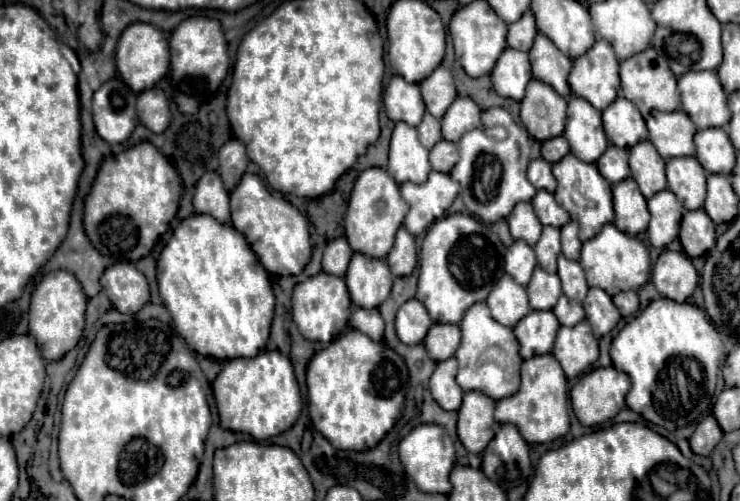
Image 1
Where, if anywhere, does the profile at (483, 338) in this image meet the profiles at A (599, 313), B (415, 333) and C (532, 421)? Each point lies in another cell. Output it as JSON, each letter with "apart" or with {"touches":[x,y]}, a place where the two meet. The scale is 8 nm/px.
{"A":"apart","B":"apart","C":{"touches":[520,384]}}

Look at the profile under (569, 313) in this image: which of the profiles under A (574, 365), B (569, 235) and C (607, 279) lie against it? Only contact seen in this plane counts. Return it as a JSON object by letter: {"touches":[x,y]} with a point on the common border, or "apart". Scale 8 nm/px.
{"A":{"touches":[572,325]},"B":"apart","C":"apart"}

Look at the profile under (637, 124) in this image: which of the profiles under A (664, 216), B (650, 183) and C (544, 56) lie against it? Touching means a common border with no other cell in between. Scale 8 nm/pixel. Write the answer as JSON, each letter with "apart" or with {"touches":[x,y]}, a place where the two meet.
{"A":"apart","B":{"touches":[637,143]},"C":"apart"}

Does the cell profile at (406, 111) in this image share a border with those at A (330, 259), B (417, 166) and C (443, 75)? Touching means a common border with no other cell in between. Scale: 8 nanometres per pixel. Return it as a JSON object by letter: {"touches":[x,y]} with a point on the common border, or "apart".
{"A":"apart","B":{"touches":[406,123]},"C":{"touches":[422,98]}}

